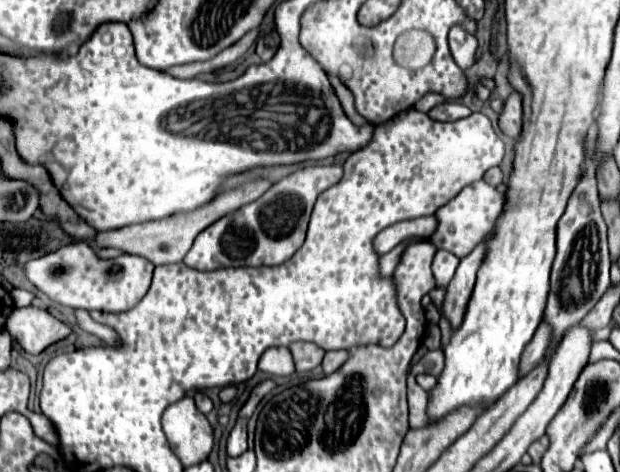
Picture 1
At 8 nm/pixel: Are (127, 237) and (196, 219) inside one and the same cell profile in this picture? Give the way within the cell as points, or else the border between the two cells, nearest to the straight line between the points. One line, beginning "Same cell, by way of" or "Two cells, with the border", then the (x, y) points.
Same cell, by way of (163, 230)

